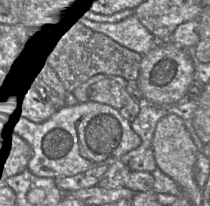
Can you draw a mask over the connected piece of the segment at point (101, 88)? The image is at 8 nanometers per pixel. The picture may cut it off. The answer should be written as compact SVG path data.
M98 74L76 87L71 94L79 103L97 102L116 109L130 124L140 111L140 104L126 90L122 77Z

